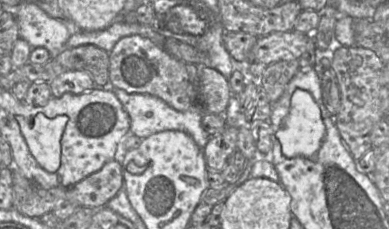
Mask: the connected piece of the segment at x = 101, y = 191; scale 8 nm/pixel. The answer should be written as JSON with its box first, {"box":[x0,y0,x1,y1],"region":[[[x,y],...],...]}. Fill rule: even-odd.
{"box":[65,159,123,210],"region":[[[113,159],[105,163],[100,170],[70,187],[66,192],[65,200],[80,207],[97,210],[106,206],[123,185],[122,164]]]}

